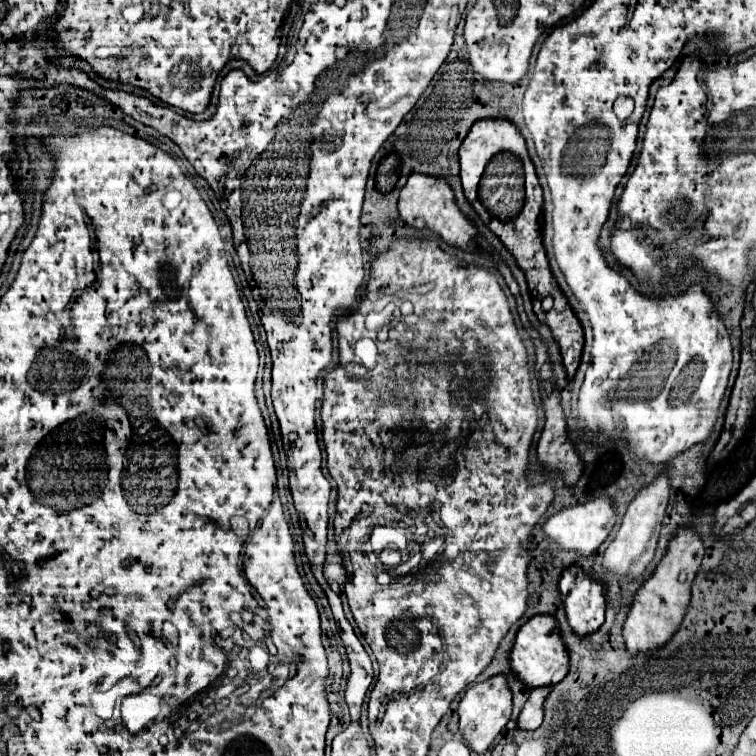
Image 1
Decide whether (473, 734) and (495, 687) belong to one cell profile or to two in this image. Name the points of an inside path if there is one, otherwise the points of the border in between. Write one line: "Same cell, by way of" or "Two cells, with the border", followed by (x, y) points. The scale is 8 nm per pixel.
Same cell, by way of (476, 735)

